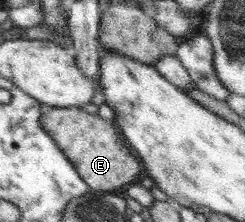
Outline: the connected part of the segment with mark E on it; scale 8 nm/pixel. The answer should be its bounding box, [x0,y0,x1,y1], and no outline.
[40,103,143,193]

